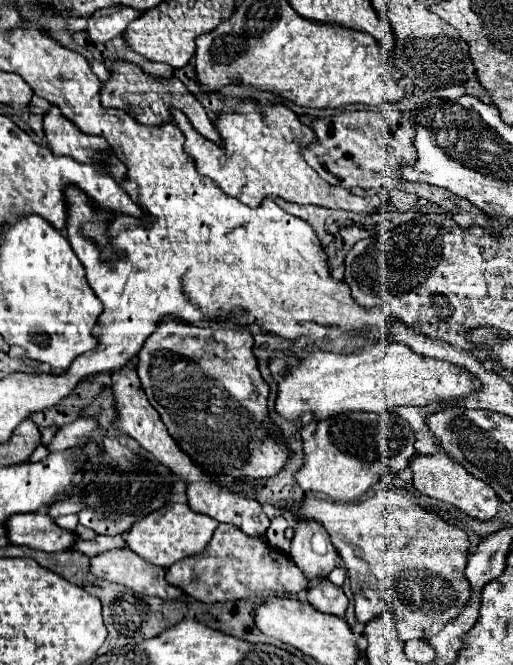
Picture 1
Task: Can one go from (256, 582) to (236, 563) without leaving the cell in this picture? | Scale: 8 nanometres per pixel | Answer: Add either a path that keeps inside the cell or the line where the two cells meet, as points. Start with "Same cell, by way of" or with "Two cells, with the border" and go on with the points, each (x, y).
Same cell, by way of (244, 573)

